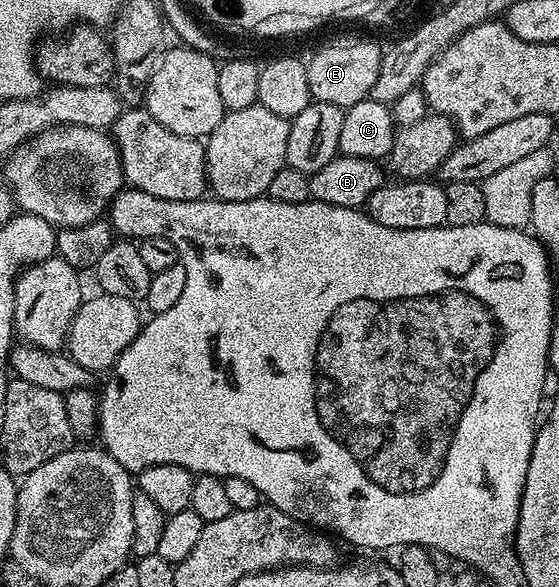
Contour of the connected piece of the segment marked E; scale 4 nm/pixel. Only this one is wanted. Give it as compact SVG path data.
M357 39L354 43L337 43L334 47L325 47L322 51L315 52L310 59L307 59L307 81L309 82L310 96L318 103L339 105L346 109L359 101L368 99L375 81L379 81L379 65L382 54L383 47L372 43L369 39Z

